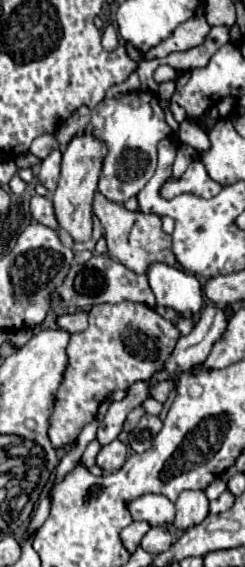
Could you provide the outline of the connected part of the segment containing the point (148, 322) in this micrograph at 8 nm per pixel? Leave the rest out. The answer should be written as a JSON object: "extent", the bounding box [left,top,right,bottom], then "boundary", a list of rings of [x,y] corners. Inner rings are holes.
{"extent":[48,302,180,448],"boundary":[[[118,302],[118,304],[96,304],[88,312],[90,324],[84,332],[70,336],[66,348],[68,366],[64,378],[56,392],[54,410],[50,414],[48,436],[52,446],[64,448],[72,446],[86,424],[96,418],[100,402],[114,390],[128,390],[134,382],[146,382],[150,386],[152,398],[166,402],[168,394],[176,388],[178,380],[154,382],[152,378],[164,370],[166,360],[172,356],[180,330],[154,310],[144,304]],[[146,334],[148,338],[142,338]]]}

